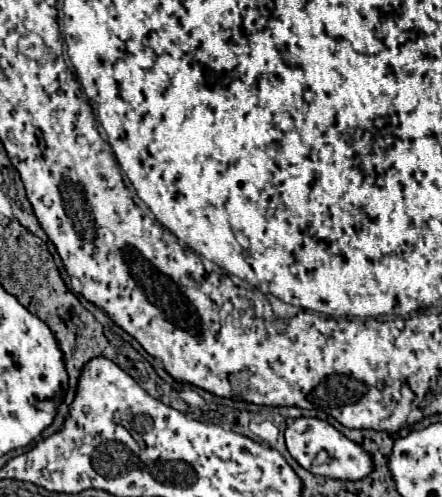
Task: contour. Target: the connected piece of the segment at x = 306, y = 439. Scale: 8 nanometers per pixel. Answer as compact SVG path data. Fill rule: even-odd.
M298 417L286 427L284 435L286 435L286 447L290 455L314 475L342 479L342 481L360 481L374 471L372 455L364 451L358 443L344 437L338 429L334 429L326 421L312 419L312 417Z

